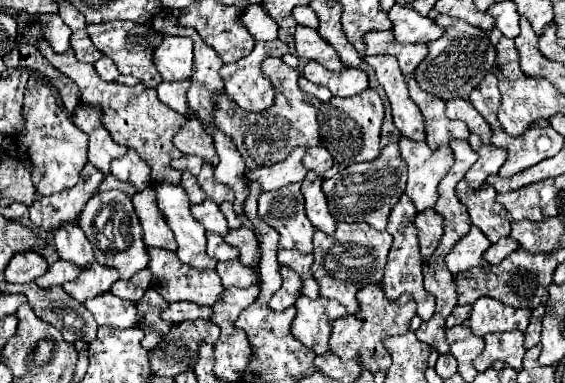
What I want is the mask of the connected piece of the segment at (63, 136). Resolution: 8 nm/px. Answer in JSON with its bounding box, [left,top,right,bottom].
[16,74,88,196]

